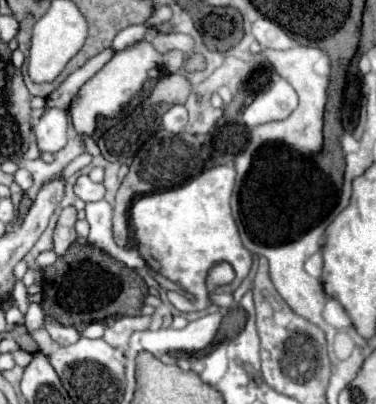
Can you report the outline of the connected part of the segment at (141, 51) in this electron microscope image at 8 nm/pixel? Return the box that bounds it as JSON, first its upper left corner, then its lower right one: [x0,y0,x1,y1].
[71,42,161,136]

